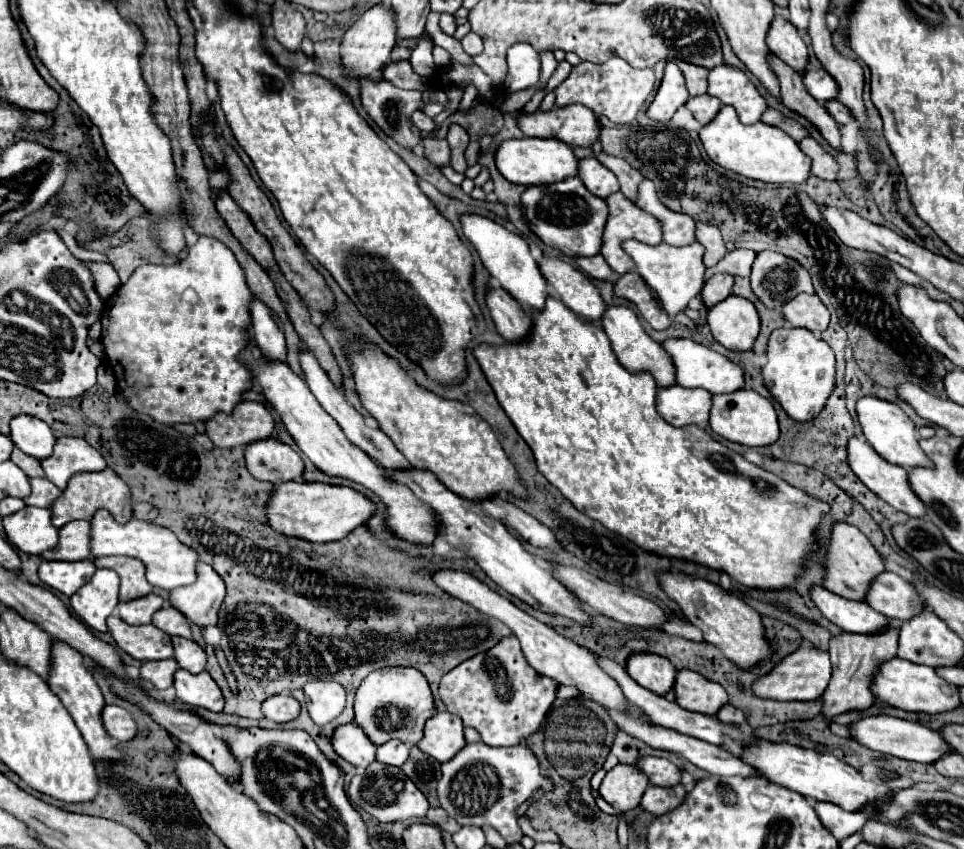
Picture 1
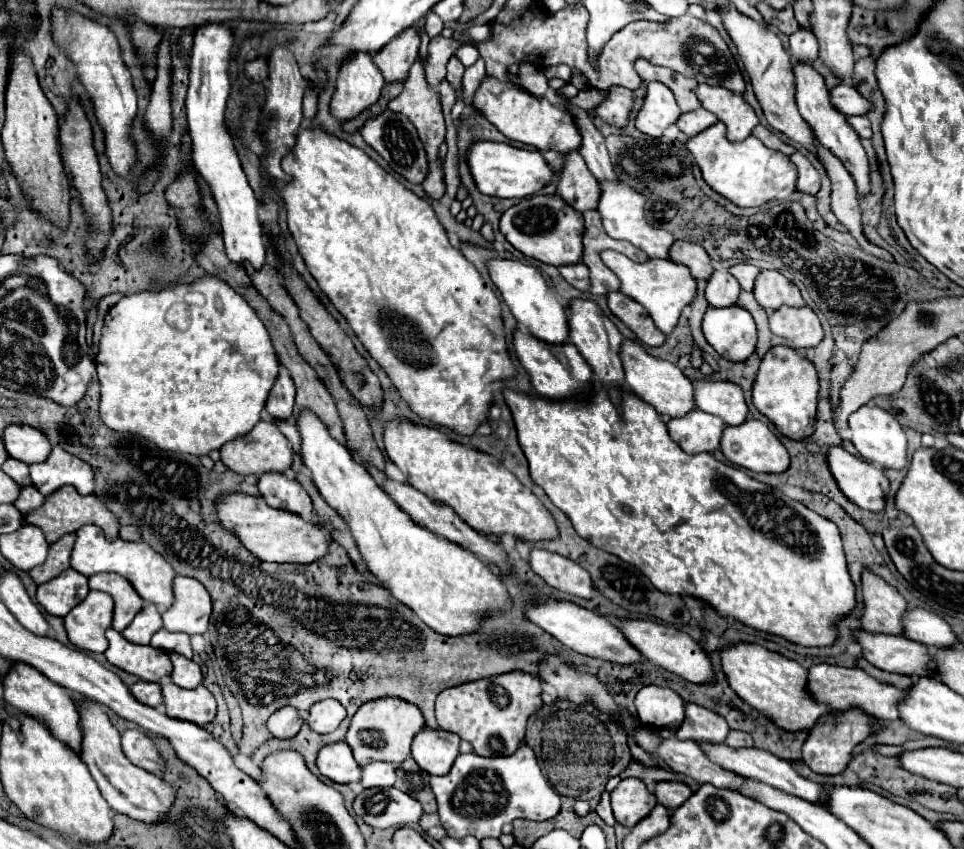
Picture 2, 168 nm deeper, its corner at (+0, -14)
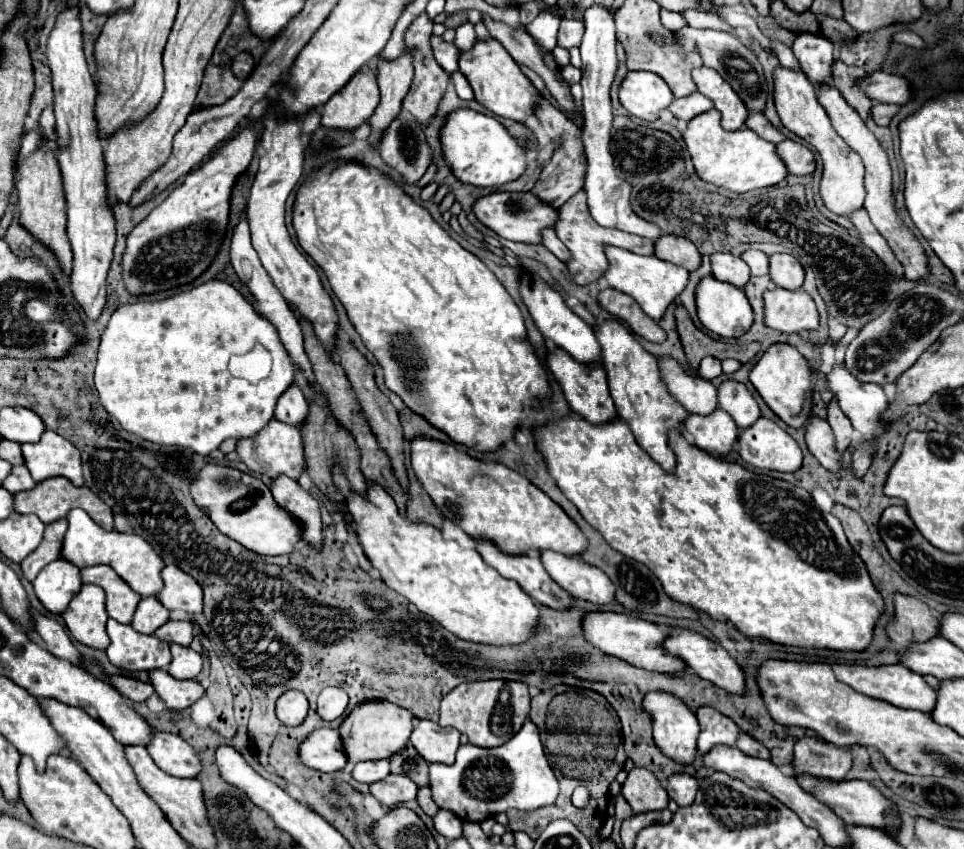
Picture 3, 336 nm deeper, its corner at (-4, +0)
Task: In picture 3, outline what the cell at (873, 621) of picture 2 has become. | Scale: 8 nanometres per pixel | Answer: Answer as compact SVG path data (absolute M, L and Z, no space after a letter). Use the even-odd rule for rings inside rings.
M895 592L893 596L895 614L893 620L885 626L887 636L897 648L907 646L911 640L927 640L937 636L939 618L929 610L921 600Z

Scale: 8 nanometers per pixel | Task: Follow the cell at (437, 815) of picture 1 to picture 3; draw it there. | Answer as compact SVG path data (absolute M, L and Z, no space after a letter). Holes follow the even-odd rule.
M421 788L421 790L419 790L417 802L419 802L419 806L423 808L423 812L425 812L427 816L435 816L437 810L439 810L439 806L435 804L435 800L431 798L431 790L429 790L429 788Z

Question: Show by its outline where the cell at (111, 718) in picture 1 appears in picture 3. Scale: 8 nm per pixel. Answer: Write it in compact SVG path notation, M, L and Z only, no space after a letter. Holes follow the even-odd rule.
M153 730L147 742L147 752L155 760L155 764L171 776L195 778L201 770L199 756L177 734Z

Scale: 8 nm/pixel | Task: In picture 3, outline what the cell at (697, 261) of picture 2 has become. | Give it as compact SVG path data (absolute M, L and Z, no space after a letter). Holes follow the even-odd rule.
M661 236L655 242L655 254L659 258L665 258L667 262L675 262L679 266L685 266L687 270L697 270L701 266L701 254L695 248L695 244L685 236Z

